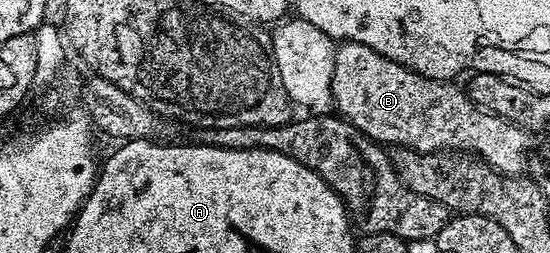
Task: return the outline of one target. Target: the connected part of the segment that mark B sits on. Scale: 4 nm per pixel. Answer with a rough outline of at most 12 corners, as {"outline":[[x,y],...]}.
{"outline":[[352,41],[338,116],[376,143],[527,165],[528,130]]}

